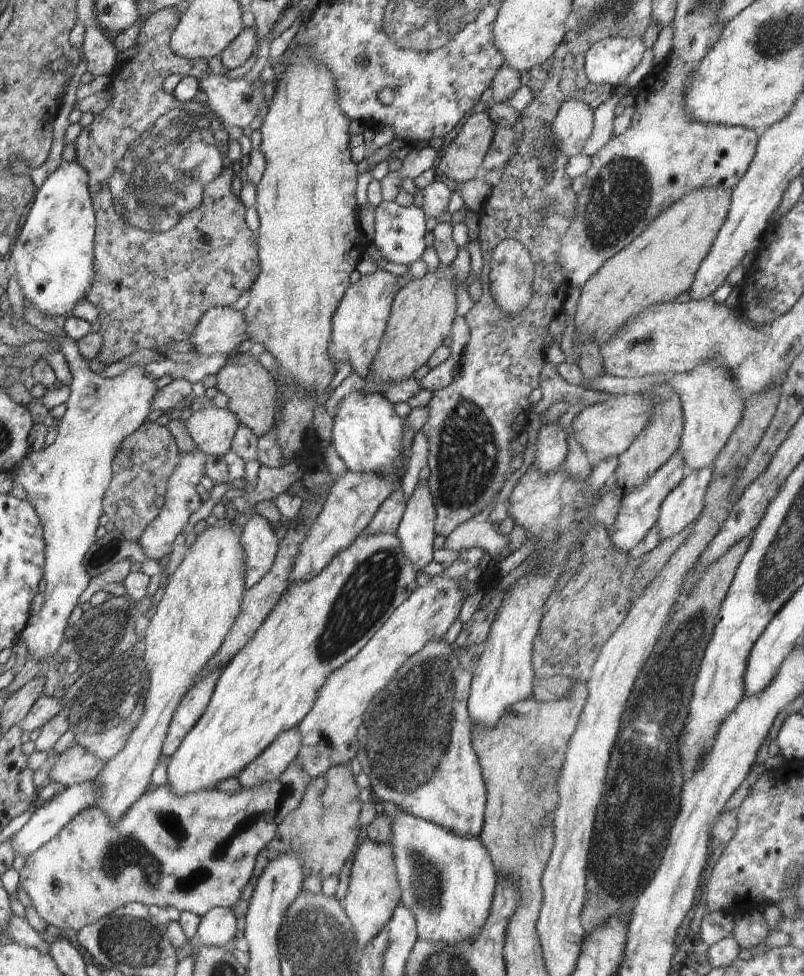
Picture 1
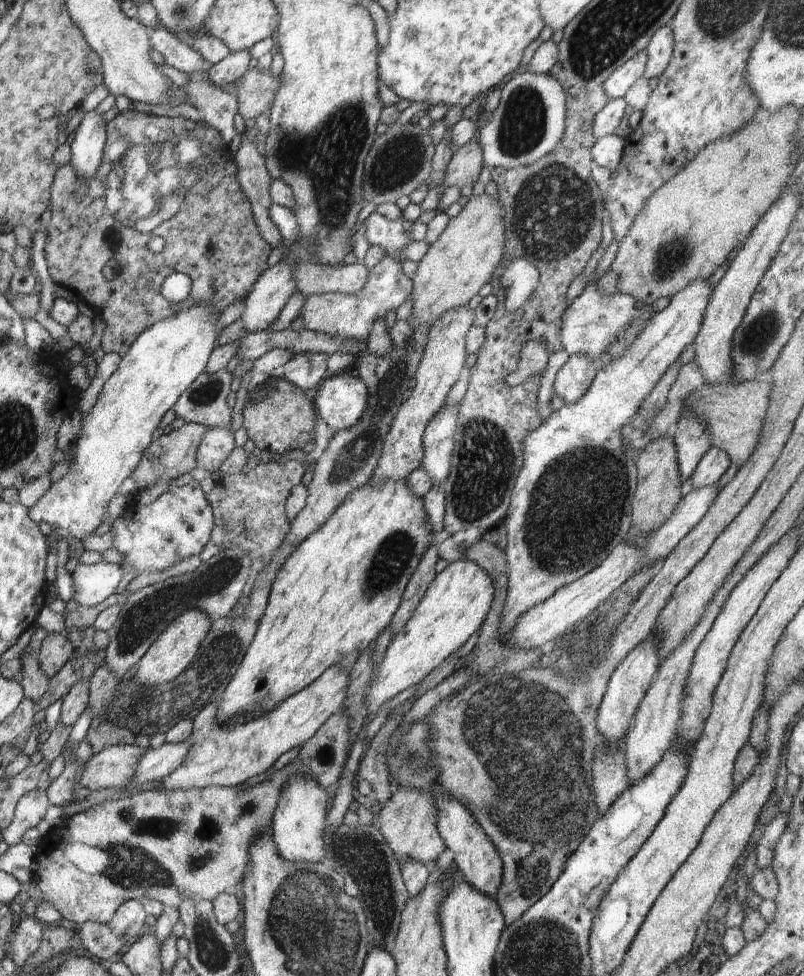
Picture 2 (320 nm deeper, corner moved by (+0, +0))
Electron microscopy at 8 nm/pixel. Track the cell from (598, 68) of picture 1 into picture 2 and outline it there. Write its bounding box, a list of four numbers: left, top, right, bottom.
[603,50,647,99]

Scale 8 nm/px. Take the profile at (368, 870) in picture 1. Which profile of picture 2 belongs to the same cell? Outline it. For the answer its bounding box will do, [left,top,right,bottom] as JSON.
[376,786,447,866]

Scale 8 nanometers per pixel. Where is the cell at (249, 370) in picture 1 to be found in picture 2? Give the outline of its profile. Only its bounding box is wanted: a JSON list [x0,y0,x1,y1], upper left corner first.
[243,371,319,454]

